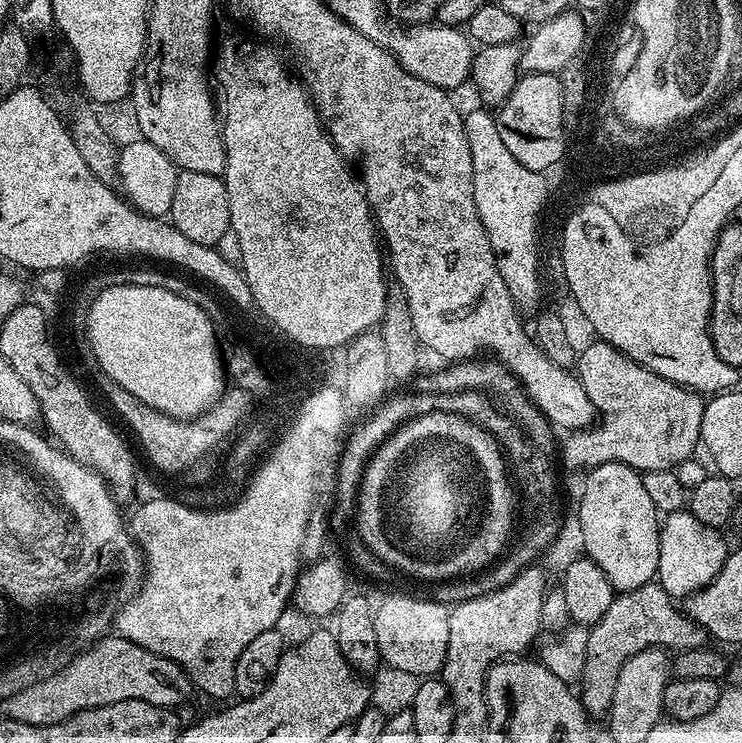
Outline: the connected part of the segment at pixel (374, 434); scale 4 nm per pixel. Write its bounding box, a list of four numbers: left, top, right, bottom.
[328,358,564,606]

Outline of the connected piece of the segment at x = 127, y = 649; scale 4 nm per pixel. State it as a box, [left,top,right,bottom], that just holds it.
[3,634,194,726]

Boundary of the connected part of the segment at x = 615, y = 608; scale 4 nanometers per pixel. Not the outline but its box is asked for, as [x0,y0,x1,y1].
[578,582,710,717]

